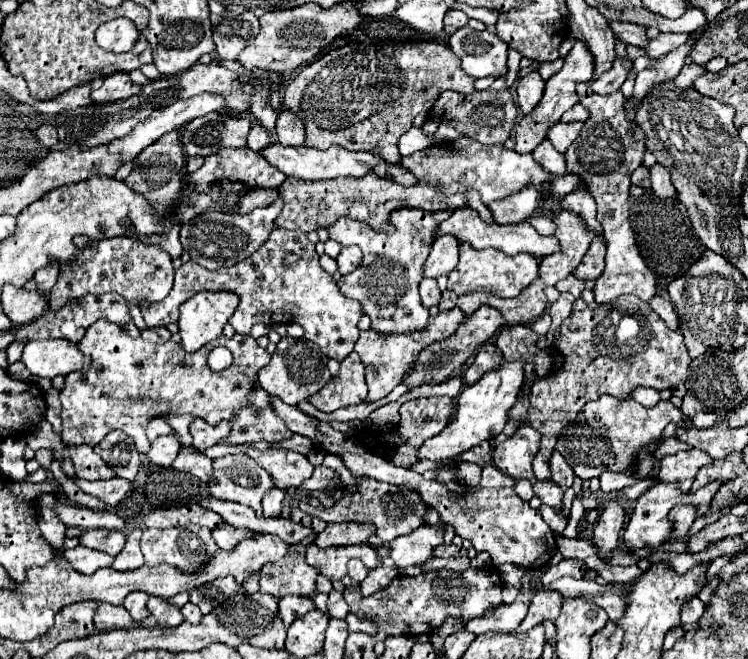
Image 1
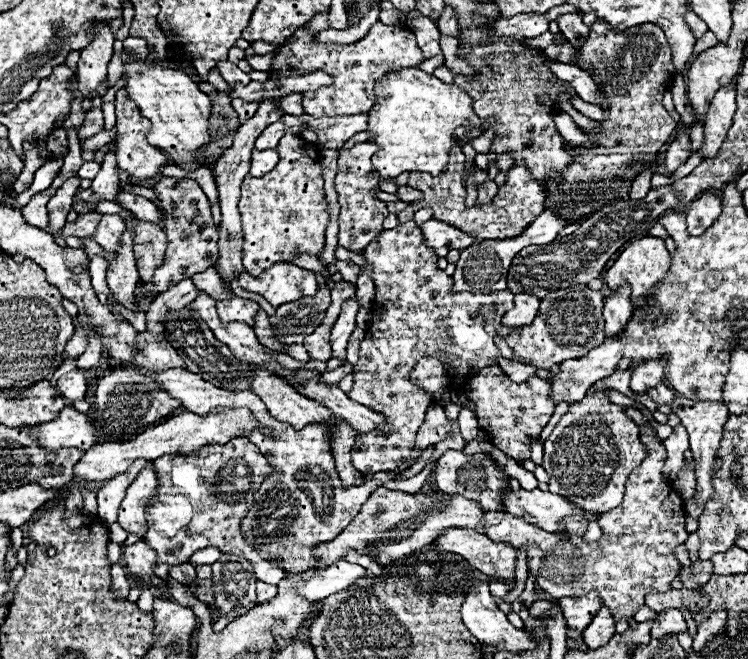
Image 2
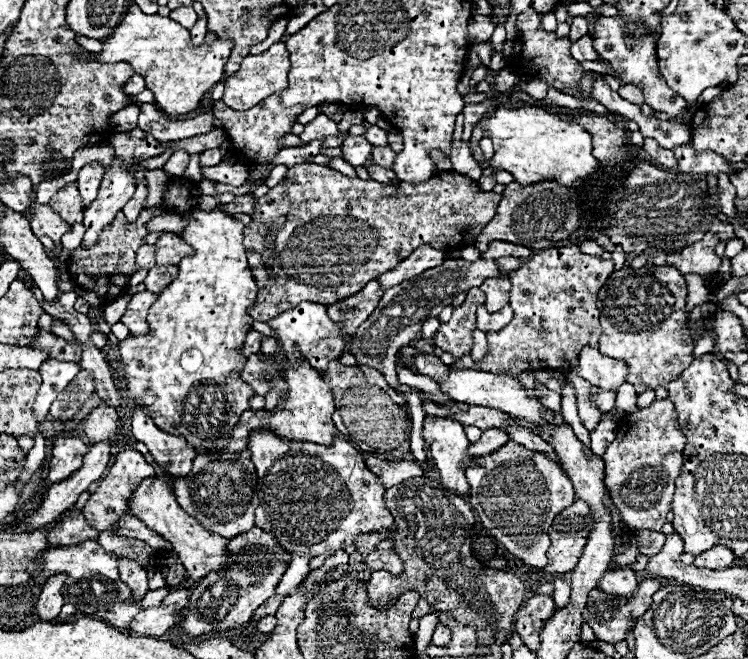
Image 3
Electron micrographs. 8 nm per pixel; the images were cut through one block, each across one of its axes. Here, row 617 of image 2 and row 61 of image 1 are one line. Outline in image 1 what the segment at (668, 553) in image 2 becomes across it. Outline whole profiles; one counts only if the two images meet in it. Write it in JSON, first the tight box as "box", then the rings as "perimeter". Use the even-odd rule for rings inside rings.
{"box":[592,58,632,94],"perimeter":[[[616,58],[614,64],[612,64],[612,68],[608,72],[604,72],[598,80],[592,82],[592,90],[596,94],[612,94],[612,92],[620,90],[620,86],[624,84],[630,68],[632,68],[632,60]]]}

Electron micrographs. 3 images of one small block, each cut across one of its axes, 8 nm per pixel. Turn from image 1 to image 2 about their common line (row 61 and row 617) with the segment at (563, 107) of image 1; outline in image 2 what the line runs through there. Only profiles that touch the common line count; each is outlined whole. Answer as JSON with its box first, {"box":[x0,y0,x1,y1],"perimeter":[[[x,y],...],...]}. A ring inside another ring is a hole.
{"box":[558,592,602,630],"perimeter":[[[588,592],[586,596],[578,596],[578,598],[564,598],[558,600],[558,604],[562,606],[568,626],[576,630],[584,630],[596,616],[596,612],[602,608],[602,600],[598,592]]]}

